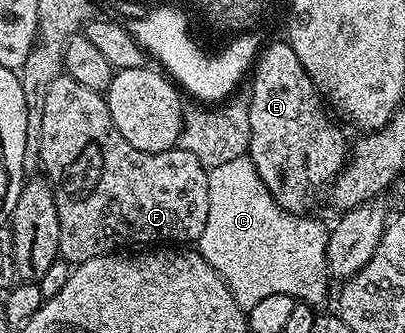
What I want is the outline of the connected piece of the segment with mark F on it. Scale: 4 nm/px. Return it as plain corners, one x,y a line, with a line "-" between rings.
62,74
47,89
47,98
43,101
43,129
41,130
41,161
44,178
53,186
55,197
55,209
59,213
59,255
66,263
76,265
83,261
91,261
91,257
100,255
112,255
118,249
129,249
132,243
149,243
145,245
189,245
192,241
200,240
203,233
203,225
207,225
207,209
209,208
209,171
199,163
194,153
182,149
172,153
160,155
148,155
145,151
135,149
119,133
119,129
113,123
109,112
106,96
99,91
87,89
87,85
79,85
70,75

